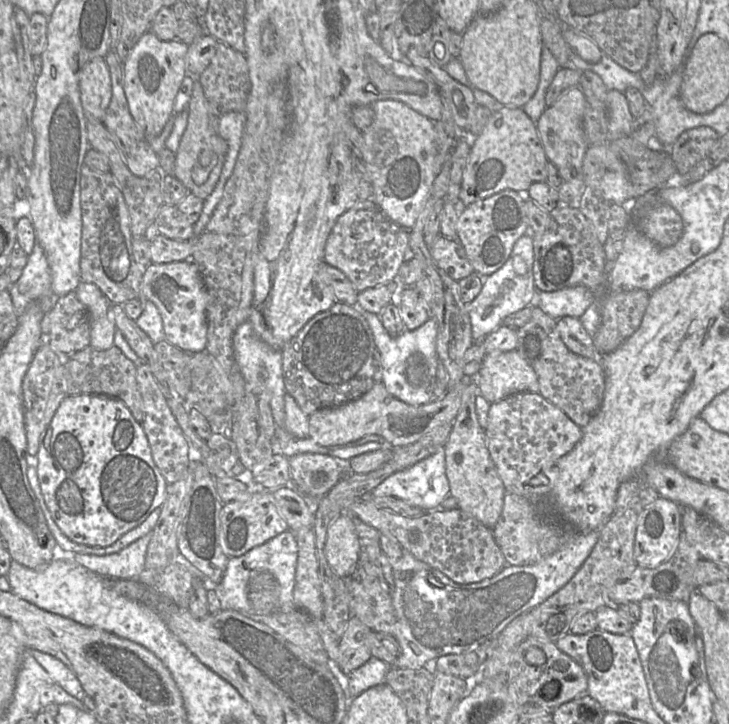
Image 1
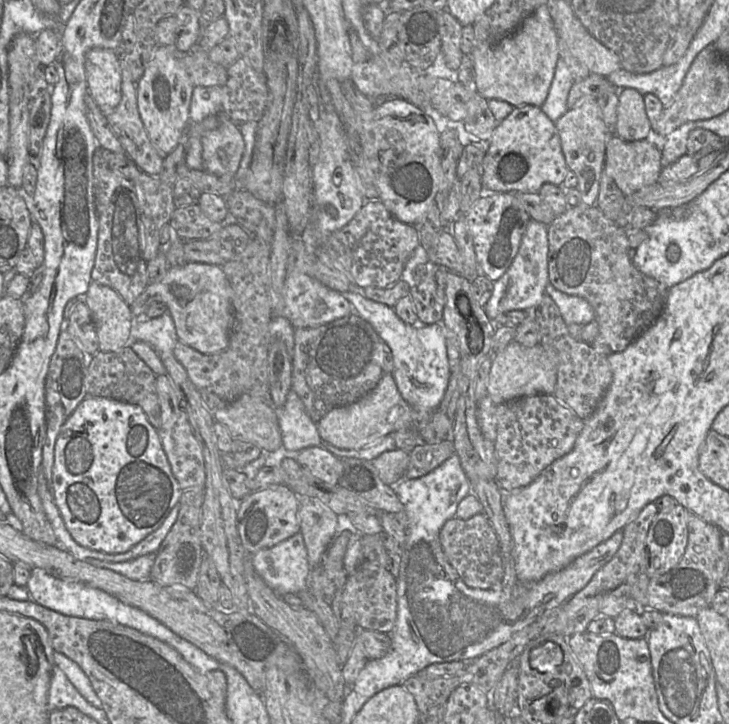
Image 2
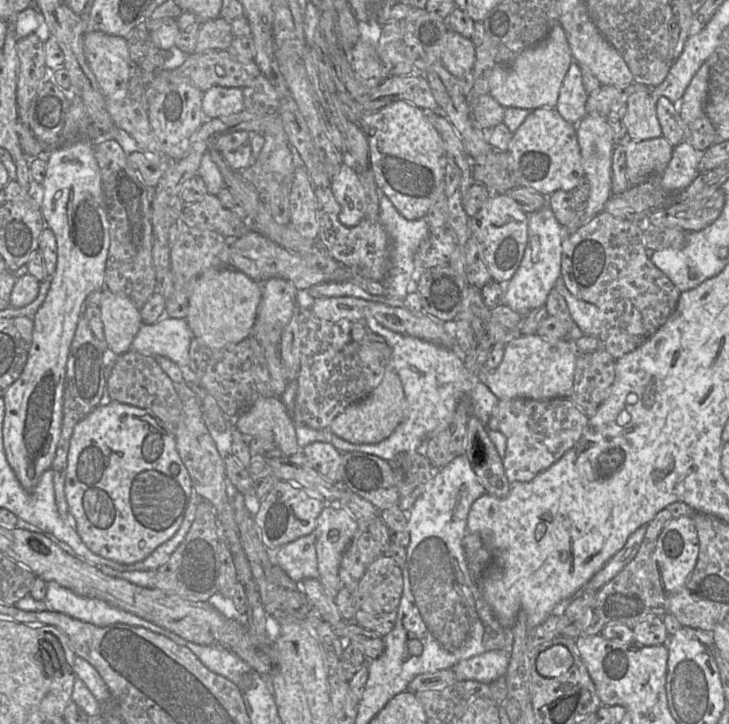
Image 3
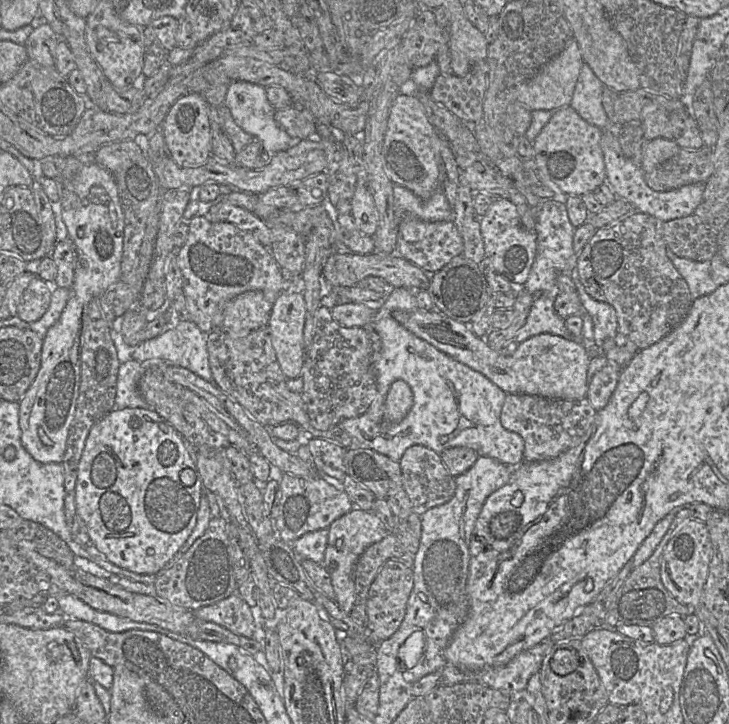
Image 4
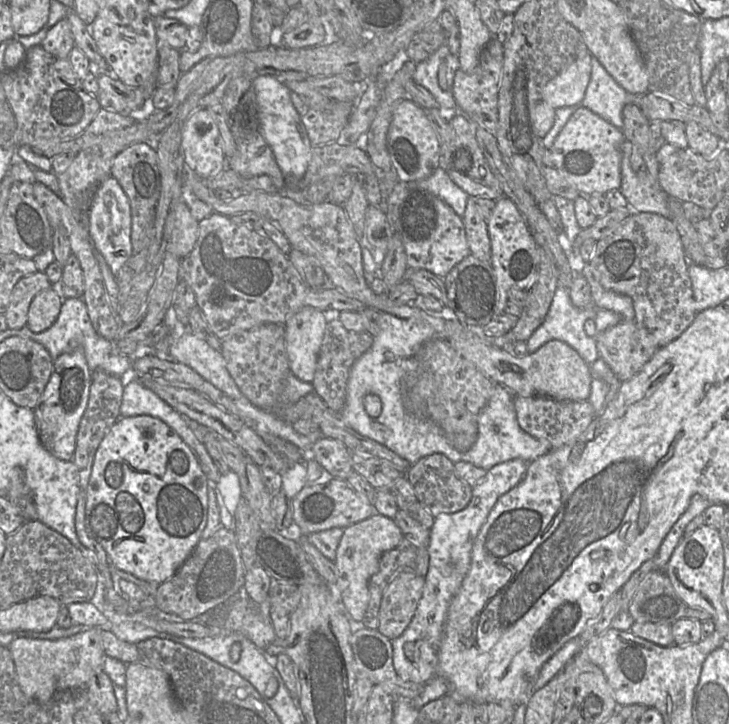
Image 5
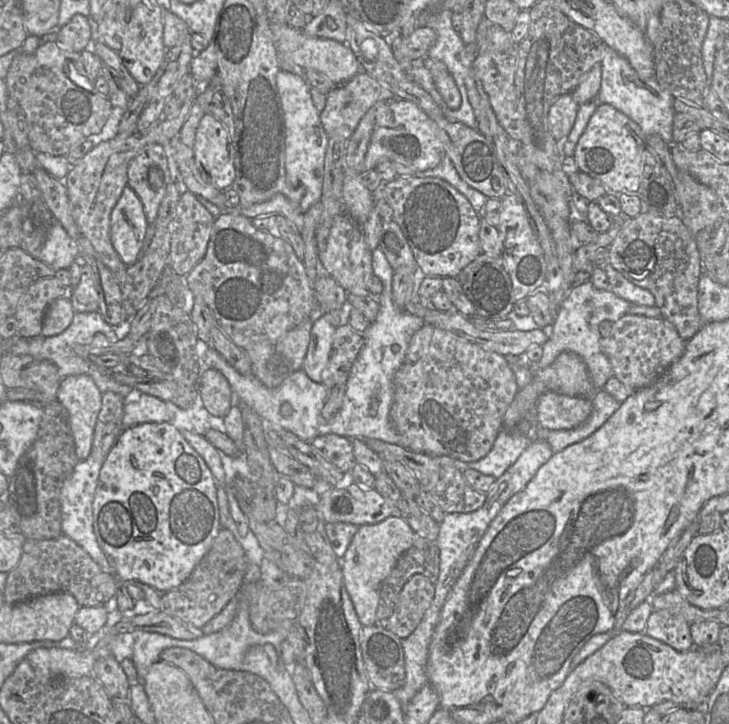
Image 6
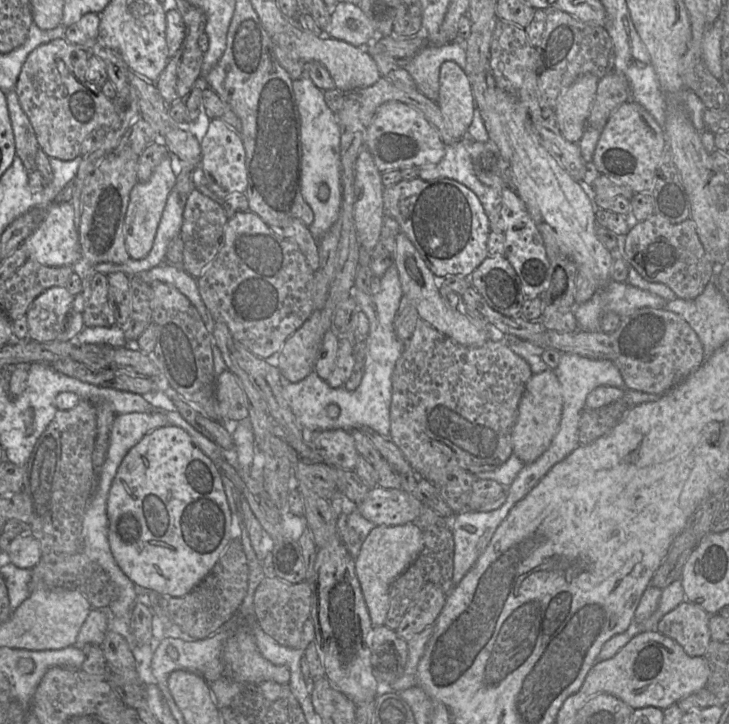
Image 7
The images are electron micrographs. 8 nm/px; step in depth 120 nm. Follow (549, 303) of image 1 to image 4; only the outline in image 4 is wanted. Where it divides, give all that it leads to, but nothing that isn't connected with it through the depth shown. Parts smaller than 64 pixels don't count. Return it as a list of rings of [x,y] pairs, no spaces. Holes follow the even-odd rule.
[[[576,268],[568,275],[573,280],[576,293],[581,304],[593,321],[594,343],[600,346],[607,338],[613,338],[617,334],[617,314],[610,304],[593,299],[584,289],[580,282]]]

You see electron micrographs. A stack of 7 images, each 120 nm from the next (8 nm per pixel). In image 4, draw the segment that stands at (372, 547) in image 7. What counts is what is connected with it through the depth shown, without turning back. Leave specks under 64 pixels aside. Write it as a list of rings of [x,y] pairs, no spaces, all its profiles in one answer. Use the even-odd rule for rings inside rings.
[[[353,508],[334,520],[327,529],[328,541],[322,564],[331,577],[336,602],[349,615],[355,601],[355,564],[367,547],[381,541],[389,532],[372,511],[363,511],[358,508]]]

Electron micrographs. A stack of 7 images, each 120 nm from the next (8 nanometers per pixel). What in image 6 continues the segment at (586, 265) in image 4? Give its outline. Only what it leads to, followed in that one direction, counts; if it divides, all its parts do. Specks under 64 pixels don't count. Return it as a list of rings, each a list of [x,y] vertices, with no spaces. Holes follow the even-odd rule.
[[[653,212],[630,217],[608,247],[608,264],[637,286],[649,290],[663,319],[688,341],[701,328],[698,310],[699,279],[706,269],[696,241],[683,221]]]

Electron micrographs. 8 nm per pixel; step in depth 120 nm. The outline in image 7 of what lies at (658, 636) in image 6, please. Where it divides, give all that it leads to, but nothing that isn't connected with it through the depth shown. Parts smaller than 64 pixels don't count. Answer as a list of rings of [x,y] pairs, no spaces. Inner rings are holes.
[[[685,600],[662,617],[656,631],[674,639],[689,656],[704,657],[712,641],[708,625],[710,616],[702,607]]]

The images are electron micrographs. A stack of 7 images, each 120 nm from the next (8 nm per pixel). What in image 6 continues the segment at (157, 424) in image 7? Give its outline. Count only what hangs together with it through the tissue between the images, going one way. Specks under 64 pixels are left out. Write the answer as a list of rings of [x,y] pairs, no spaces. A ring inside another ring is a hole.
[[[142,393],[138,400],[128,402],[124,407],[122,430],[141,423],[170,422],[167,402]]]

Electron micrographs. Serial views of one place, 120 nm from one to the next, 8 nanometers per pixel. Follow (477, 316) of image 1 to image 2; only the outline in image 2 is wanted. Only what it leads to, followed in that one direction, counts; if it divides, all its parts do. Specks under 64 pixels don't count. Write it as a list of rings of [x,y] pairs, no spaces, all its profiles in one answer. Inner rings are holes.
[[[531,220],[522,236],[518,252],[507,271],[494,282],[492,295],[483,309],[494,321],[499,315],[512,311],[531,311],[542,300],[548,279],[548,225]]]

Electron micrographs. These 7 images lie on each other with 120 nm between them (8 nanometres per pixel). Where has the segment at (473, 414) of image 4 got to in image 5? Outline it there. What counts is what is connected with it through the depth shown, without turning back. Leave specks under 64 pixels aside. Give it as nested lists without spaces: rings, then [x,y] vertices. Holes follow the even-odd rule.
[[[495,384],[488,403],[478,416],[477,441],[470,450],[458,451],[463,461],[487,471],[497,464],[513,459],[531,462],[553,450],[549,442],[538,440],[521,429],[515,417],[513,399],[514,395],[508,389]]]

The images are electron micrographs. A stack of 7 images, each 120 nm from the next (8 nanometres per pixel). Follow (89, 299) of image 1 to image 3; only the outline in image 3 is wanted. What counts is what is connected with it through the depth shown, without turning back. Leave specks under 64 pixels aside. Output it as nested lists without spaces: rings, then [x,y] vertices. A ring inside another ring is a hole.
[[[102,289],[99,304],[108,348],[117,355],[127,353],[143,324],[140,309],[124,295]]]

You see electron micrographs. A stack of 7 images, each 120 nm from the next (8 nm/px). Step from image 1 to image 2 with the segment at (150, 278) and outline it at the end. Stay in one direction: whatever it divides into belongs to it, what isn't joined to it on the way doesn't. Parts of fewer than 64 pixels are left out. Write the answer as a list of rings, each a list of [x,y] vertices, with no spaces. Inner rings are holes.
[[[185,262],[170,266],[160,281],[150,282],[131,308],[135,318],[147,318],[145,313],[150,303],[164,303],[174,320],[179,342],[204,354],[214,354],[229,345],[233,322],[231,299],[231,286],[221,266]]]

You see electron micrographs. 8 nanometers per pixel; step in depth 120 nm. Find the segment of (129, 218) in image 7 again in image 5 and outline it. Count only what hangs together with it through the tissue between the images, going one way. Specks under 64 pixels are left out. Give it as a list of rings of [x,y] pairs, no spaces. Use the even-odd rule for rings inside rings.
[[[110,176],[97,187],[90,207],[89,234],[95,249],[101,253],[116,275],[132,255],[132,216],[128,196],[119,182]]]

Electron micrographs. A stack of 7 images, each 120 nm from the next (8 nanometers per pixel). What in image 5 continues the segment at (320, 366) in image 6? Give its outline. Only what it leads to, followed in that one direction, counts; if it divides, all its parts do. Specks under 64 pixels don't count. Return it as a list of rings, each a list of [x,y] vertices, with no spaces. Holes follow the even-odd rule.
[[[304,308],[284,323],[290,373],[312,383],[328,320],[321,310]]]

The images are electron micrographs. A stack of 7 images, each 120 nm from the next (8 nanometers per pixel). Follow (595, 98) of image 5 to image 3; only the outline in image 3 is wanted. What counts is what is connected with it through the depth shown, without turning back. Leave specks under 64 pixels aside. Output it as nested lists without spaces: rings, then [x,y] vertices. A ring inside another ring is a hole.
[[[573,61],[561,85],[555,109],[567,122],[577,124],[587,115],[588,96],[579,63]]]

